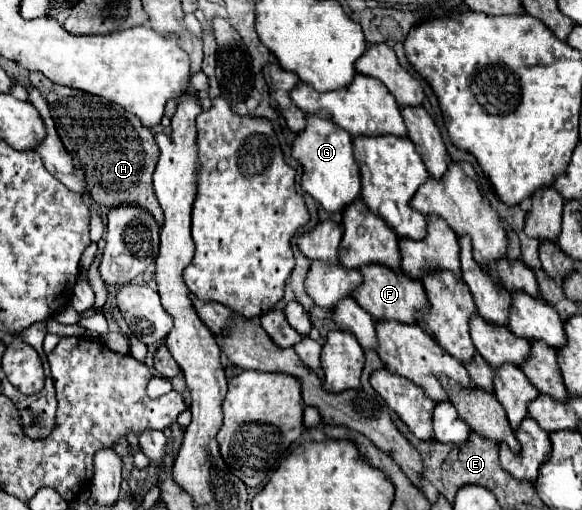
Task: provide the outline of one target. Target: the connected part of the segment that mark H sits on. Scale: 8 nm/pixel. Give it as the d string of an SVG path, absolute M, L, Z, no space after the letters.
M29 73L29 81L47 97L57 133L75 167L85 171L85 183L95 203L105 209L137 203L151 211L155 221L163 225L163 211L155 199L151 181L159 159L159 147L153 133L143 127L135 115L103 97L55 85L43 73Z

